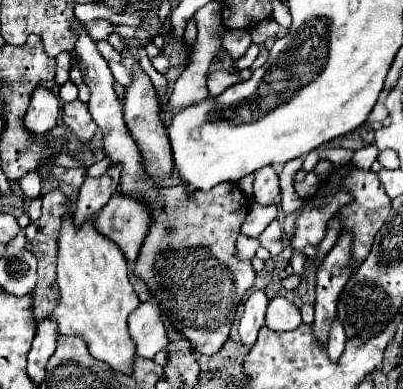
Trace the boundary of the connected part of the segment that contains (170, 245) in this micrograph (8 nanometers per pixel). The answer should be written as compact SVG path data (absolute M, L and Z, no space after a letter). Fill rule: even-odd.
M77 24L75 30L79 36L75 46L79 70L83 82L91 88L89 112L103 132L103 148L111 164L123 166L119 194L143 200L151 212L153 226L145 234L133 274L147 284L149 294L157 300L171 326L181 332L197 352L215 354L229 338L229 328L241 296L255 284L251 260L239 260L235 256L235 240L249 212L249 200L243 190L231 182L215 186L209 192L193 194L193 198L181 190L181 184L168 188L154 186L143 166L141 152L125 124L123 102L113 90L115 78L107 60L99 54L95 42L87 36L81 24Z

